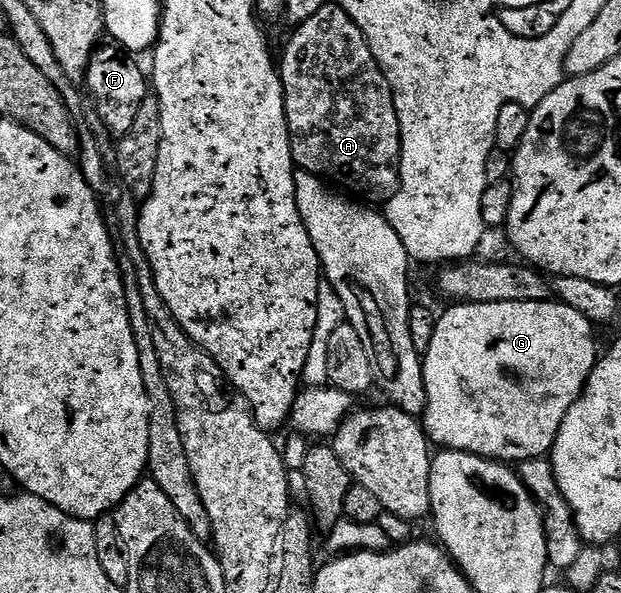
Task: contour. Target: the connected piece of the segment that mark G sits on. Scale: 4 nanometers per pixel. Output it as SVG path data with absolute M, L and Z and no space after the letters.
M551 300L548 302L493 302L480 304L479 302L463 302L451 305L435 321L434 331L430 343L422 358L422 375L426 389L426 412L424 415L424 429L426 437L435 447L444 450L459 450L475 454L481 458L492 458L503 464L517 464L529 458L544 458L554 447L556 436L560 432L560 424L564 424L564 416L568 416L568 408L576 404L586 386L588 376L594 371L594 365L600 357L600 349L594 343L595 327L576 308L568 308L563 302Z

